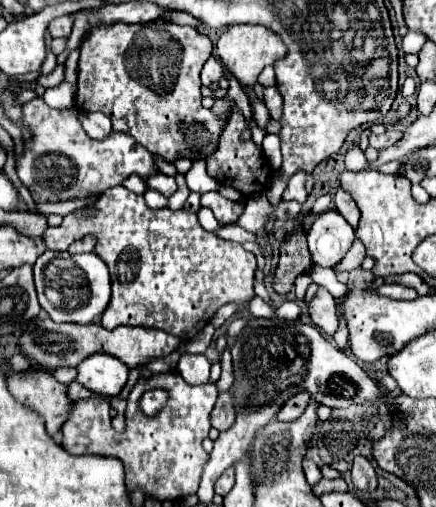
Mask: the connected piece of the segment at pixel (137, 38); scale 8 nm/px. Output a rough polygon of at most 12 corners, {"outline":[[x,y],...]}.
{"outline":[[164,19],[80,45],[76,107],[190,161],[226,125],[200,103],[210,39]]}

